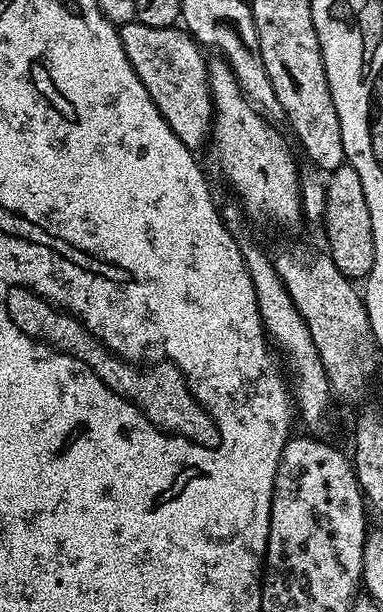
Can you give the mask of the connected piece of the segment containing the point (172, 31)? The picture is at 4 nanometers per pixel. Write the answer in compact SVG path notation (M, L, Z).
M134 21L118 27L119 39L137 72L137 80L145 84L145 92L157 104L157 112L173 128L177 140L188 146L192 152L208 145L213 125L211 89L207 83L208 59L203 59L204 51L186 29L166 26L149 28L149 24Z

